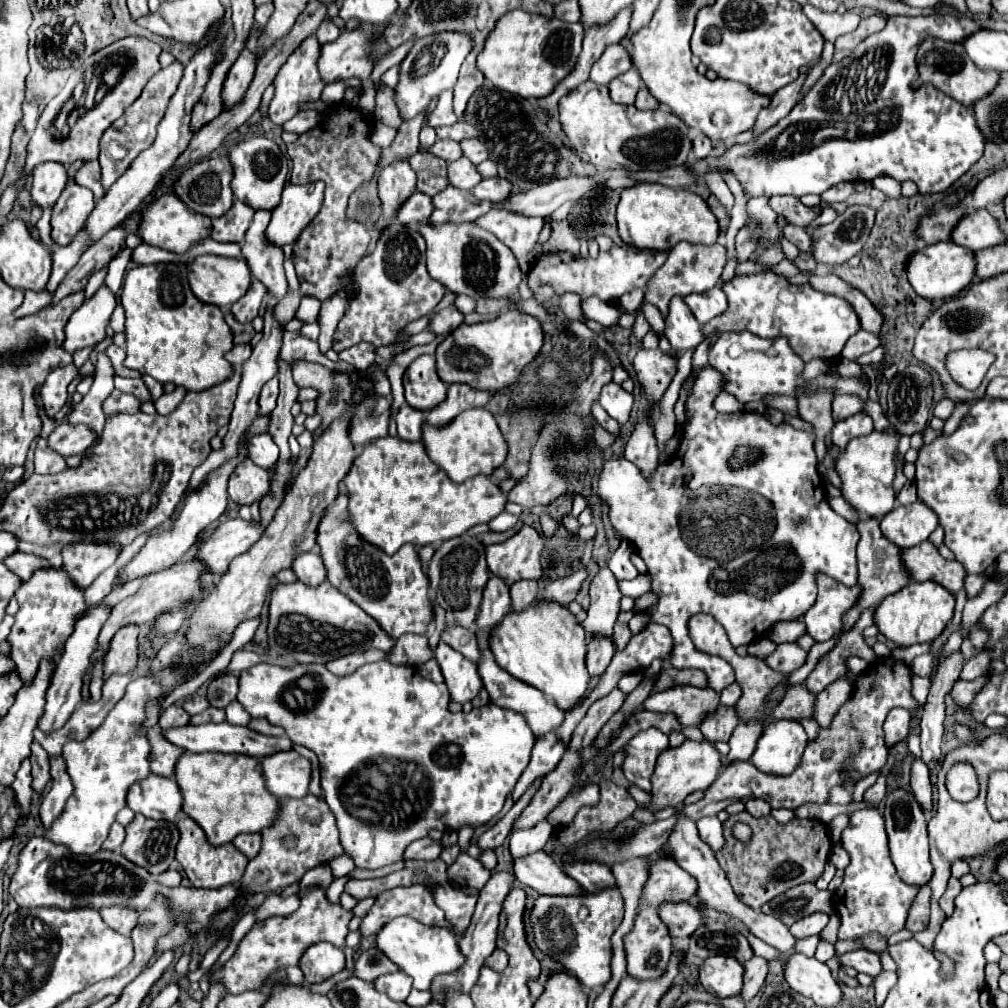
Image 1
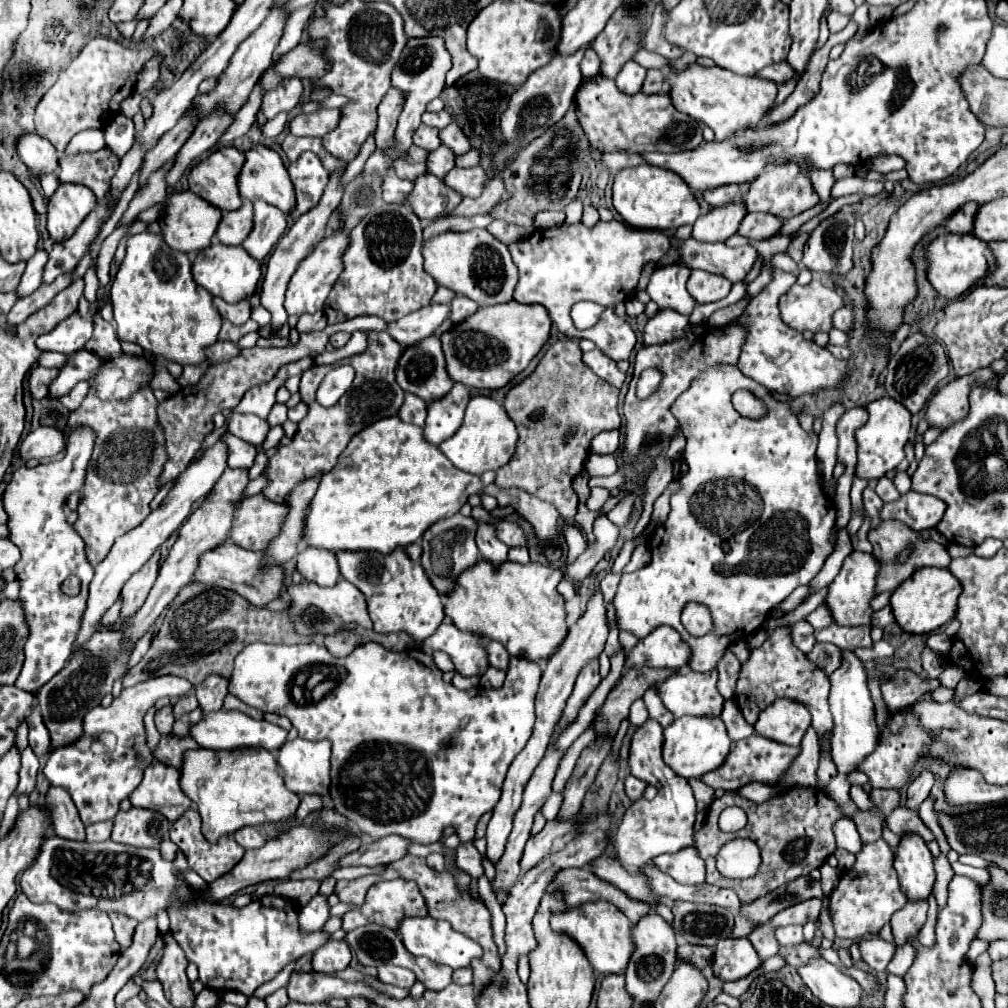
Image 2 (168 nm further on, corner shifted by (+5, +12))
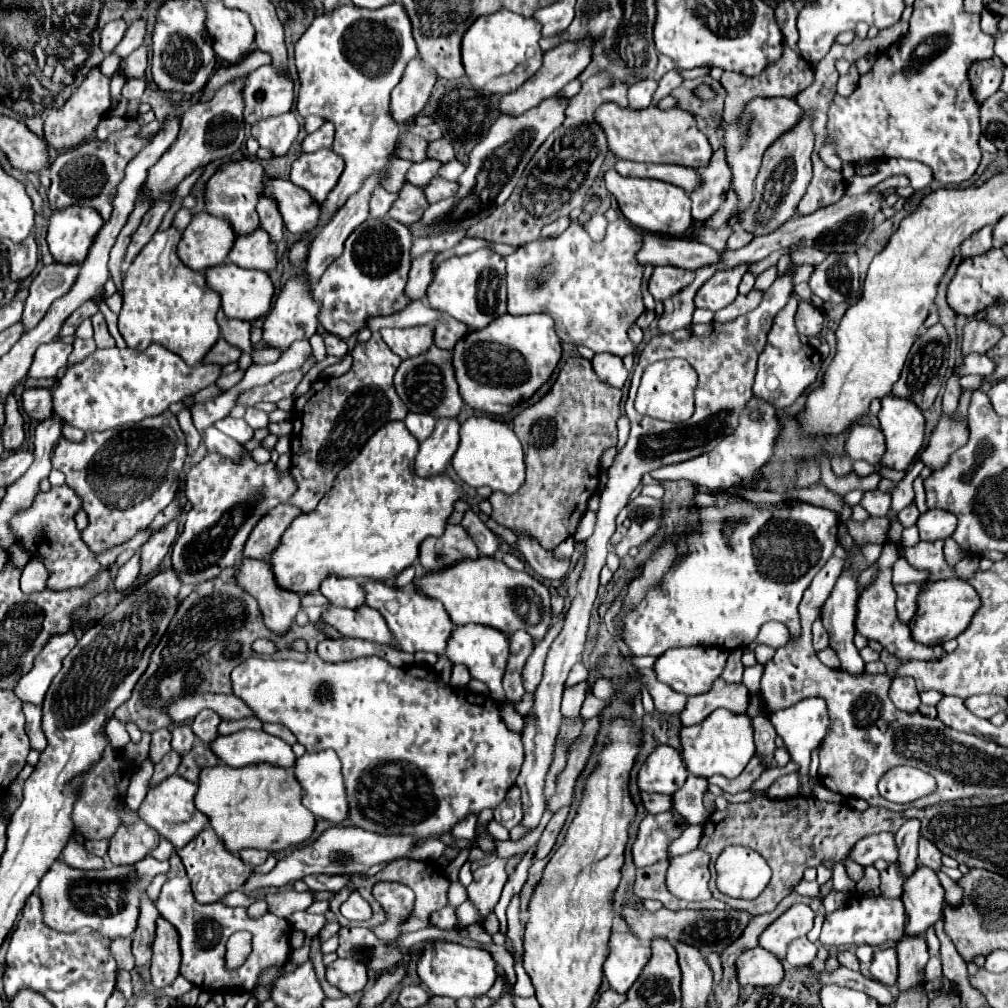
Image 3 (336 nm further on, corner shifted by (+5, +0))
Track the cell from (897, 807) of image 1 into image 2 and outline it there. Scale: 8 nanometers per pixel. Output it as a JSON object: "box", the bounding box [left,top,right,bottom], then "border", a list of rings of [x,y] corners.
{"box":[895,833,935,901],"border":[[[903,833],[895,849],[895,871],[899,875],[901,891],[909,901],[929,897],[935,883],[933,855],[925,841],[915,833]]]}

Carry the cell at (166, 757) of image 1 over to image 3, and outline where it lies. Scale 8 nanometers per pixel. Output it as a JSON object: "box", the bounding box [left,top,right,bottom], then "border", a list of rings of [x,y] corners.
{"box":[177,741,219,783],"border":[[[195,741],[193,749],[183,757],[183,761],[181,761],[177,773],[179,773],[181,777],[185,777],[187,781],[197,783],[201,769],[205,769],[205,767],[215,767],[217,763],[219,763],[219,759],[215,757],[215,753],[213,753],[205,743]]]}

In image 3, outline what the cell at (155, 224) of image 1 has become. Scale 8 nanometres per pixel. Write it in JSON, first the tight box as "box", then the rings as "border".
{"box":[179,213,237,271],"border":[[[197,213],[179,243],[179,259],[193,271],[207,271],[227,261],[235,239],[237,235],[229,221]]]}

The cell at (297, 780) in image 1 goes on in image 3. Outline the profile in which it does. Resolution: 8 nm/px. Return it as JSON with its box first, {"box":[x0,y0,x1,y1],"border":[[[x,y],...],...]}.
{"box":[293,751,349,823],"border":[[[319,751],[319,753],[305,753],[295,761],[293,767],[301,787],[303,787],[303,805],[319,819],[327,819],[333,823],[341,823],[349,817],[349,801],[345,793],[341,761],[335,751]]]}

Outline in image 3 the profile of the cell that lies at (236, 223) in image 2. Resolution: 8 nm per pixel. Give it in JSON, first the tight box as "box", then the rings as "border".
{"box":[229,227,277,271],"border":[[[259,227],[249,235],[237,235],[229,259],[243,269],[271,271],[277,267],[277,245],[273,245],[269,235]]]}

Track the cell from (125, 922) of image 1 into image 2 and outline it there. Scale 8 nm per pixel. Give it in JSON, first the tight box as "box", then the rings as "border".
{"box":[109,913,137,949],"border":[[[109,913],[109,919],[113,921],[113,931],[119,945],[127,949],[131,945],[131,937],[133,937],[133,929],[137,927],[137,921],[133,921],[131,917],[125,917],[125,913]]]}

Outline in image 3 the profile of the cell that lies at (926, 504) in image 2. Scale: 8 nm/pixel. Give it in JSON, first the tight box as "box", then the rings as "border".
{"box":[917,509,957,541],"border":[[[929,509],[925,515],[919,515],[917,527],[923,541],[947,539],[957,527],[957,517],[943,509]]]}

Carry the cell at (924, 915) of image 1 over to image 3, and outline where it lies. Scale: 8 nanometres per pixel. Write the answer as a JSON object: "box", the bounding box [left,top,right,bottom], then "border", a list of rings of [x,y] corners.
{"box":[897,937,929,991],"border":[[[903,937],[897,943],[899,955],[899,991],[919,989],[923,985],[923,969],[929,961],[927,943],[923,937]]]}

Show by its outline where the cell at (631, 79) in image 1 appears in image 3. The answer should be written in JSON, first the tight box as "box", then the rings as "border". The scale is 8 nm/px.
{"box":[629,79,657,109],"border":[[[645,79],[629,87],[629,107],[631,109],[645,109],[653,105],[653,93],[657,89],[655,79]]]}

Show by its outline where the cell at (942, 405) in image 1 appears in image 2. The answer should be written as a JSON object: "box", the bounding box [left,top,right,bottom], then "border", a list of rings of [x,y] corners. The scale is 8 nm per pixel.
{"box":[927,367,997,427],"border":[[[989,367],[975,371],[969,377],[955,379],[941,387],[933,397],[931,397],[927,407],[927,421],[931,425],[939,427],[949,427],[955,421],[963,419],[967,415],[967,391],[971,389],[973,383],[984,384],[993,379],[997,373]]]}

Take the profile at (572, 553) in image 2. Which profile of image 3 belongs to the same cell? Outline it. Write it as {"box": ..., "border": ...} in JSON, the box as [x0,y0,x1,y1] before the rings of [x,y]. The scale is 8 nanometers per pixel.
{"box":[413,557,551,641],"border":[[[465,557],[465,561],[457,561],[457,565],[449,565],[449,569],[439,569],[437,573],[425,573],[421,579],[413,579],[413,587],[425,597],[441,601],[455,625],[479,623],[507,635],[523,629],[539,641],[545,637],[551,623],[549,589],[525,571],[519,573],[509,569],[501,557],[477,557],[473,561]]]}

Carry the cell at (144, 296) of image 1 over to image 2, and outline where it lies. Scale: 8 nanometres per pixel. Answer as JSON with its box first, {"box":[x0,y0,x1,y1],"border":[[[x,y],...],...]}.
{"box":[109,235,221,365],"border":[[[161,235],[129,237],[127,255],[109,293],[119,341],[137,343],[145,353],[179,365],[203,365],[205,349],[217,343],[221,315],[213,307],[211,293],[193,281],[189,257],[171,249]]]}

